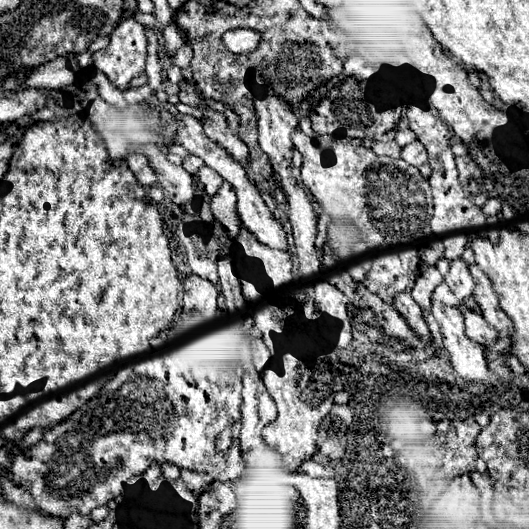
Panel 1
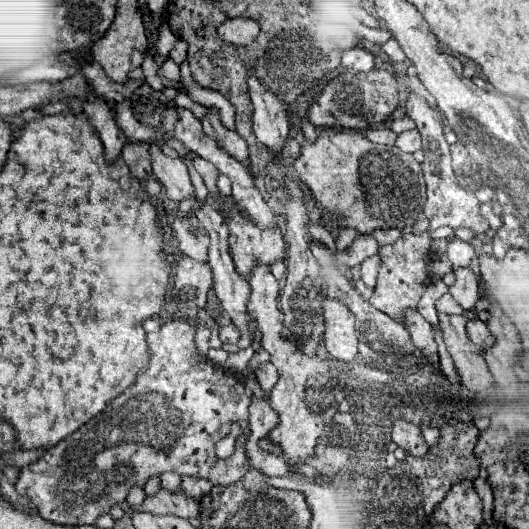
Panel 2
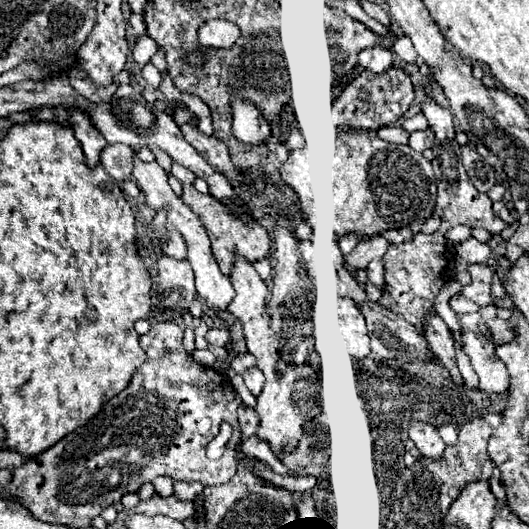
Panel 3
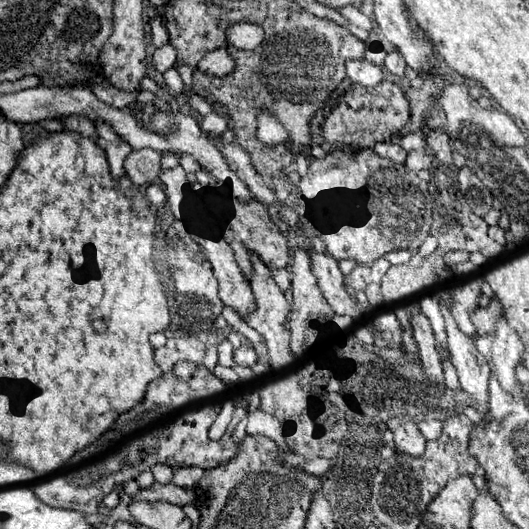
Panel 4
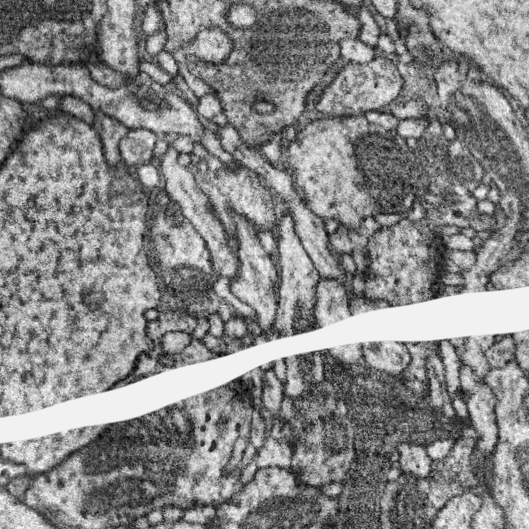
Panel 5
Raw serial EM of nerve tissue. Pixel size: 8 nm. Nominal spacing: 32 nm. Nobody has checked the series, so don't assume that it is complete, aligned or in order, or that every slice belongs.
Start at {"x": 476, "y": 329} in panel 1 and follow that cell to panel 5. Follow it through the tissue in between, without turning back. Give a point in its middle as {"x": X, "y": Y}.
{"x": 498, "y": 354}

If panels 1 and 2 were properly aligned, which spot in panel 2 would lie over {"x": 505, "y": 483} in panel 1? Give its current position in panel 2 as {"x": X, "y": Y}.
{"x": 507, "y": 488}

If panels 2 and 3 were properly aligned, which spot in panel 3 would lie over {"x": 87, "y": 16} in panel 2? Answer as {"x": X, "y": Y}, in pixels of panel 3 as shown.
{"x": 71, "y": 18}

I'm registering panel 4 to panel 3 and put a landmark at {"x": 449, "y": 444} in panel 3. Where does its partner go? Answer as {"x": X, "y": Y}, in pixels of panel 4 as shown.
{"x": 430, "y": 438}

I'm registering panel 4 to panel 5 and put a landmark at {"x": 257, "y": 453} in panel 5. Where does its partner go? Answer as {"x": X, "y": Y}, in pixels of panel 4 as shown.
{"x": 244, "y": 418}

